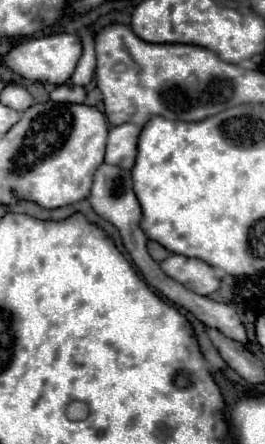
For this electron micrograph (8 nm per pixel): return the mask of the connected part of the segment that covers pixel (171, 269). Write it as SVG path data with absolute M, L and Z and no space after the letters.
M170 255L166 261L160 263L166 275L188 287L190 291L198 295L210 295L220 287L220 279L214 273L214 267L210 267L202 259L192 259L184 255Z

